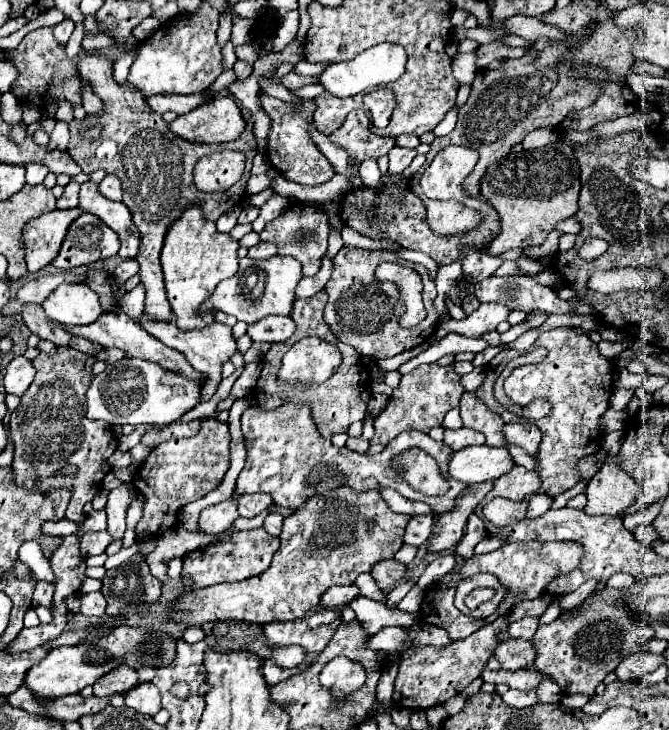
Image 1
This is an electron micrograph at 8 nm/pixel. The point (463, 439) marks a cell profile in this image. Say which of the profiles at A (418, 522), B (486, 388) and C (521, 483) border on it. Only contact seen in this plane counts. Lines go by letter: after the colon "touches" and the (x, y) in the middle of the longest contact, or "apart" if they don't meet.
A: apart
B: apart
C: apart

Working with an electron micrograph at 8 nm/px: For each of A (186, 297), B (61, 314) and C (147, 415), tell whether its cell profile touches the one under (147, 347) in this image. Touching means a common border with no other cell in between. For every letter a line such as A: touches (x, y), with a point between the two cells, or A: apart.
A: apart
B: touches (83, 324)
C: touches (165, 369)

